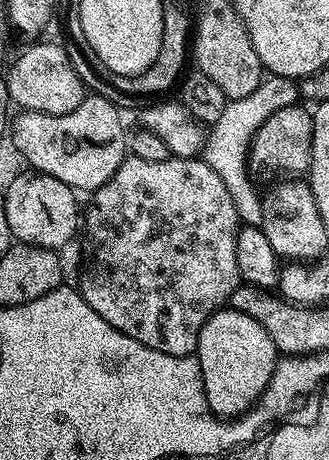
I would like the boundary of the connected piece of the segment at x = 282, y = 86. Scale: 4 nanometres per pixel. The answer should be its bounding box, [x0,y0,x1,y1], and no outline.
[202,74,299,226]

